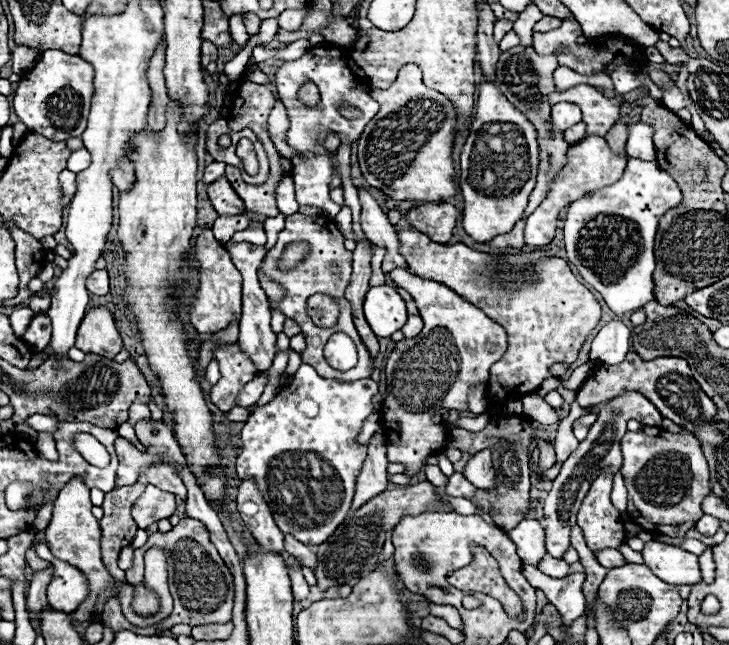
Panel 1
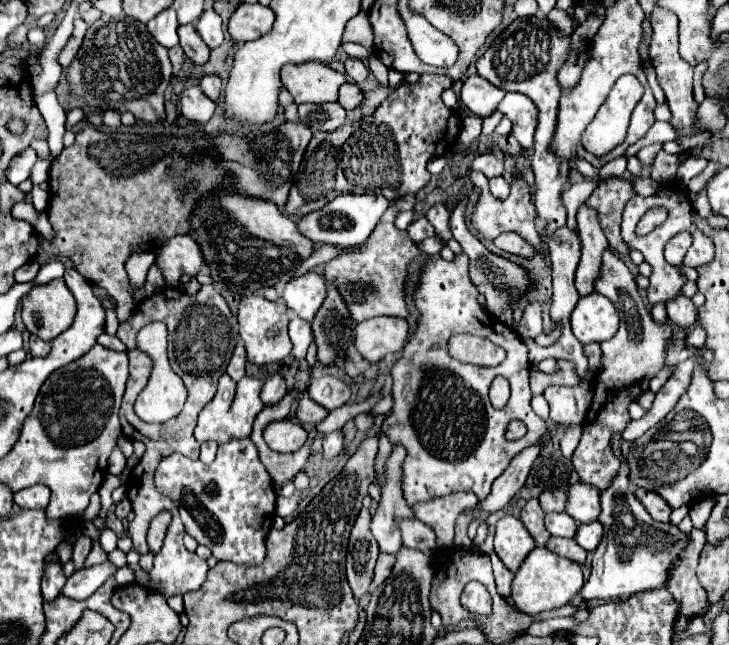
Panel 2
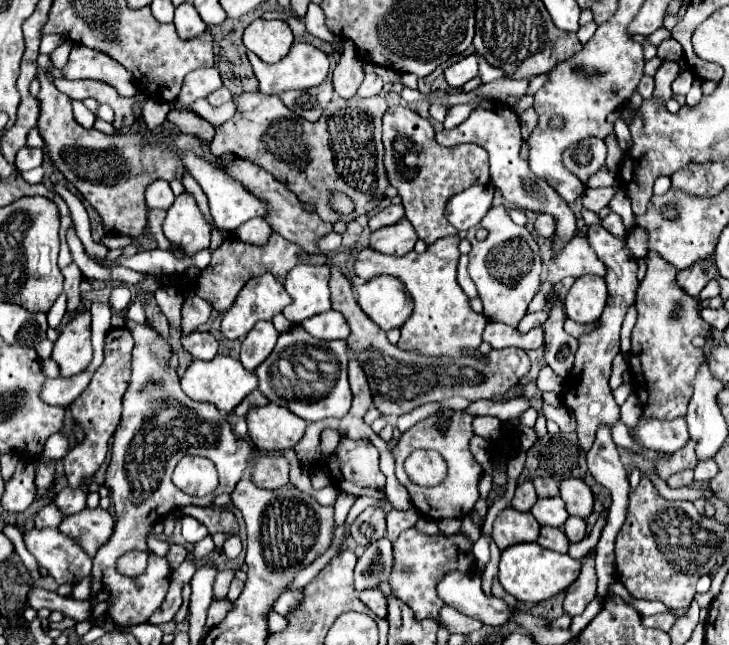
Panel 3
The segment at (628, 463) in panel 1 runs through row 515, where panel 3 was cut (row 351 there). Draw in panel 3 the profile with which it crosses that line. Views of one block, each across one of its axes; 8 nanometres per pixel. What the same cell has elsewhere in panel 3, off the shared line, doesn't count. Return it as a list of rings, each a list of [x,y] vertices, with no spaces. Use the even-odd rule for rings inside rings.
[[[648,252],[646,276],[640,282],[636,310],[638,322],[632,330],[632,348],[628,352],[632,390],[640,400],[642,416],[650,418],[684,418],[694,392],[694,378],[702,366],[704,352],[692,344],[692,338],[710,334],[710,324],[700,318],[700,304],[676,282],[676,268],[664,262],[658,252]]]

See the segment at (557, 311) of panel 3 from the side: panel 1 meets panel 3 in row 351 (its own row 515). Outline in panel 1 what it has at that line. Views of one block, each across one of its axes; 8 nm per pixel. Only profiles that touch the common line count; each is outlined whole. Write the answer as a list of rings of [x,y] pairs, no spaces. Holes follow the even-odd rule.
[[[630,390],[630,392],[622,394],[622,396],[616,396],[616,398],[608,400],[608,402],[604,402],[604,404],[600,404],[598,420],[590,426],[590,432],[588,432],[586,440],[582,440],[580,446],[570,454],[570,458],[562,464],[562,470],[560,470],[558,478],[554,480],[554,486],[552,486],[552,490],[548,492],[548,498],[544,500],[546,550],[548,550],[550,556],[562,558],[564,552],[568,550],[568,546],[570,546],[570,528],[576,524],[576,514],[578,514],[578,508],[580,508],[580,504],[582,504],[582,498],[586,496],[586,492],[588,492],[592,480],[600,474],[600,470],[602,470],[602,468],[604,468],[604,472],[618,472],[618,470],[620,470],[622,456],[620,456],[620,452],[618,452],[618,446],[620,446],[618,442],[620,442],[620,438],[626,434],[626,422],[632,420],[632,418],[638,420],[638,422],[642,422],[642,424],[652,424],[652,426],[660,426],[660,422],[662,422],[662,416],[660,416],[660,412],[656,410],[656,406],[654,406],[646,396],[642,396],[640,392],[632,392],[632,390]]]

